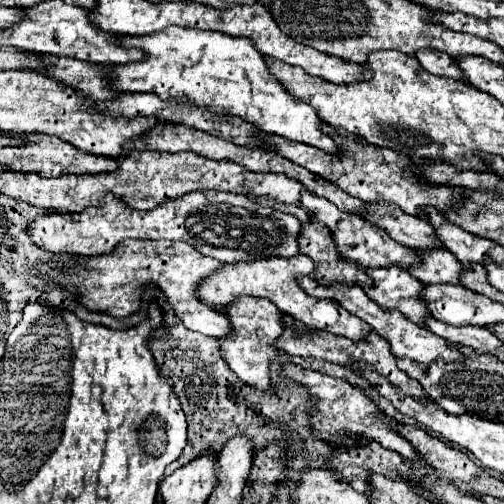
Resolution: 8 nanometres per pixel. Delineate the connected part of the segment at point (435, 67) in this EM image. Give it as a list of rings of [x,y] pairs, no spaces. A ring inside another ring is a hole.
[[[422,49],[422,53],[416,53],[420,65],[432,73],[432,75],[442,75],[442,77],[450,77],[450,79],[456,79],[456,81],[468,81],[464,71],[456,65],[456,61],[446,55],[446,53],[438,53],[438,51],[428,51],[428,49]]]

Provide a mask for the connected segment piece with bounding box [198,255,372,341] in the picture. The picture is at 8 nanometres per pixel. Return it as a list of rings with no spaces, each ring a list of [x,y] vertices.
[[[308,255],[302,257],[270,257],[268,261],[252,261],[246,265],[224,265],[218,273],[206,277],[208,281],[204,281],[198,289],[198,297],[208,303],[214,305],[216,309],[224,309],[228,305],[234,305],[238,301],[240,295],[250,295],[250,297],[264,297],[270,299],[280,311],[284,311],[286,315],[292,315],[294,319],[300,319],[308,329],[320,329],[320,331],[330,331],[334,335],[342,335],[348,337],[352,341],[364,341],[372,329],[370,325],[366,325],[366,321],[354,317],[352,313],[348,313],[346,309],[342,309],[338,305],[338,301],[332,299],[316,299],[310,297],[298,283],[298,275],[314,275],[316,265]]]

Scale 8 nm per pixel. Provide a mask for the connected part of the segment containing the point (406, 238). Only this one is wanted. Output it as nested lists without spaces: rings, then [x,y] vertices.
[[[368,205],[366,221],[372,225],[382,227],[396,243],[418,249],[430,251],[436,247],[444,247],[434,231],[434,227],[422,217],[410,217],[400,209],[386,209],[386,205]]]

